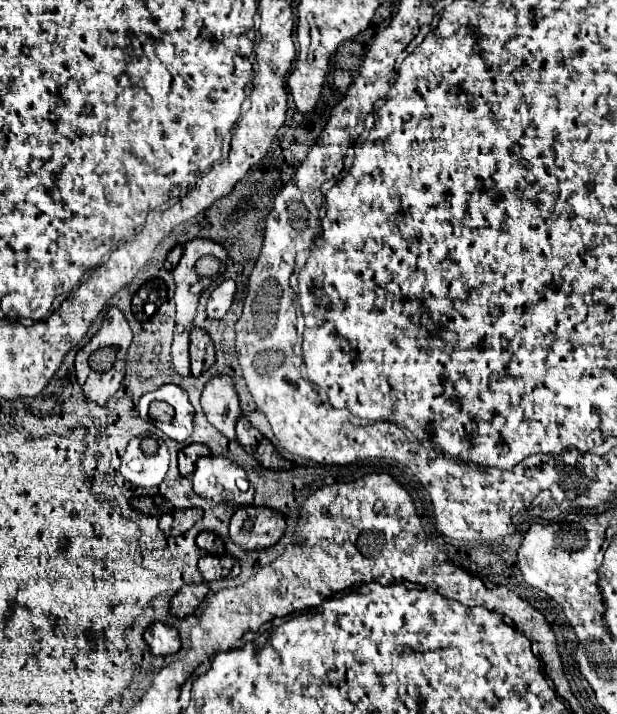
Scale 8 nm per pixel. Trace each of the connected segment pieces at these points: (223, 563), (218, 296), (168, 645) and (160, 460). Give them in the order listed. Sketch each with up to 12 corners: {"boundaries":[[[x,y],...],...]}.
{"boundaries":[[[229,556],[199,560],[207,584],[231,576],[235,562]],[[233,280],[207,300],[207,318],[223,318],[233,302]],[[155,622],[143,638],[153,656],[181,648],[177,630]],[[141,436],[125,450],[121,474],[151,488],[163,482],[169,452],[163,440],[153,456],[141,450]]]}

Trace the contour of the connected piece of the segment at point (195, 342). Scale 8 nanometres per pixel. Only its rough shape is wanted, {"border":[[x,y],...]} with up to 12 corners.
{"border":[[191,330],[191,376],[215,364],[215,350],[205,330]]}

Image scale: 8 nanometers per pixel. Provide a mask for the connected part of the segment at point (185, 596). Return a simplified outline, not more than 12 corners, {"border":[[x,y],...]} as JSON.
{"border":[[207,584],[183,586],[171,598],[175,618],[191,616],[205,594]]}

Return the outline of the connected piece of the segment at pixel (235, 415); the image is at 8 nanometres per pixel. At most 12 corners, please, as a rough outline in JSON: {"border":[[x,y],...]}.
{"border":[[215,376],[201,394],[205,418],[235,440],[241,416],[229,376]]}

